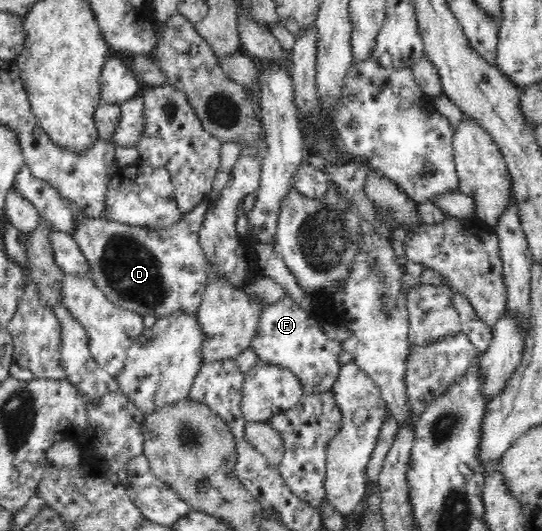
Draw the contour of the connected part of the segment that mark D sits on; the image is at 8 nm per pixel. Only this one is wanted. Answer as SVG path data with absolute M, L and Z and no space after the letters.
M205 200L173 227L156 230L120 224L103 217L85 218L72 237L87 260L91 280L117 306L155 319L176 313L198 315L208 284L208 261L199 245L198 233L209 209L210 201Z

